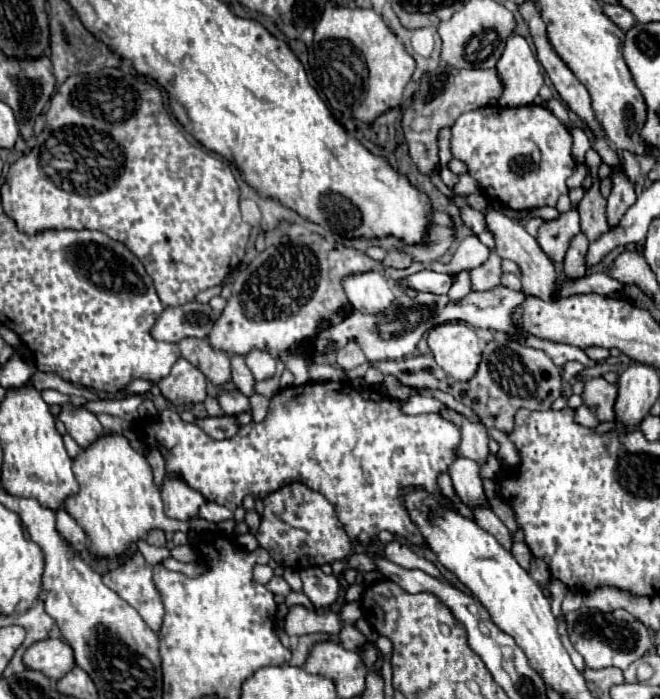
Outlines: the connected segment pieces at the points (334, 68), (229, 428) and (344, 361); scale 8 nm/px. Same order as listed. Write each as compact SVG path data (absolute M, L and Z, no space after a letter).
M329 1L325 5L321 21L315 27L315 39L313 39L313 45L309 47L309 67L311 67L313 79L317 81L319 89L323 91L323 95L327 97L329 105L335 111L351 113L353 117L365 123L371 123L377 115L401 103L403 89L415 71L415 59L405 51L403 43L387 27L387 23L383 21L379 13L375 13L373 9L361 9L361 7L355 7L355 9L341 7Z
M207 417L197 419L197 425L213 439L231 439L239 431L239 423L235 417Z
M349 341L343 349L337 351L337 365L345 371L351 371L365 361L367 361L367 357L363 355L361 347L357 347L357 343L353 343L353 341Z

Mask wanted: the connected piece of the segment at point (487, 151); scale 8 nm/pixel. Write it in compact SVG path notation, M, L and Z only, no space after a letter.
M541 105L525 107L481 107L475 111L463 113L451 127L451 153L455 159L463 161L469 167L469 173L481 183L481 189L511 209L537 209L537 207L555 207L561 193L567 193L565 181L575 169L571 157L571 133L565 129L559 119Z

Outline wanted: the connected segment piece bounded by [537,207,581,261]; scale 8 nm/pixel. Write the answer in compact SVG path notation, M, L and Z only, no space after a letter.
M571 207L567 213L561 213L557 219L545 221L539 227L537 243L549 255L551 261L563 261L569 241L581 231L579 227L579 211Z

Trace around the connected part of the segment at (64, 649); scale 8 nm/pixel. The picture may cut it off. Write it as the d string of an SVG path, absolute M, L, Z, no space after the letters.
M45 639L33 643L25 655L23 661L27 669L41 671L49 679L61 679L61 675L69 673L75 667L73 649L63 639Z

